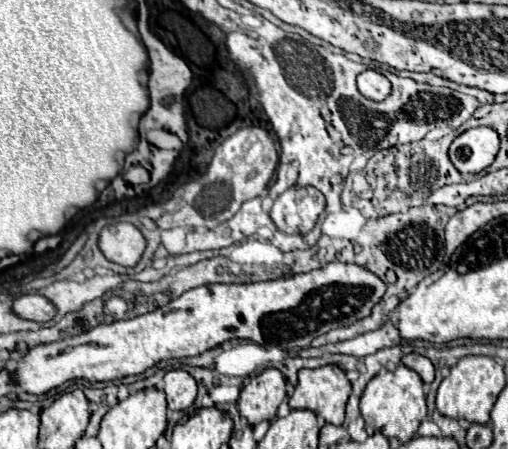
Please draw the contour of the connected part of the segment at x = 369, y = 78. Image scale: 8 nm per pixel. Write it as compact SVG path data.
M366 69L358 75L358 89L372 101L382 101L390 93L390 81L376 69Z

